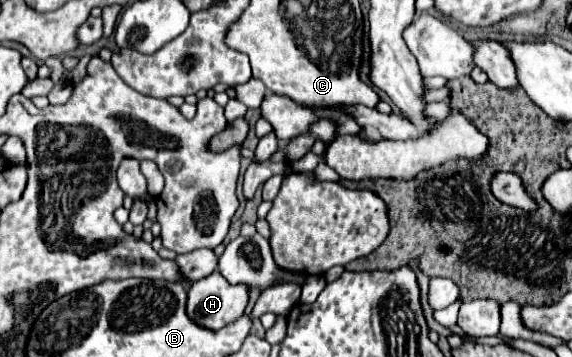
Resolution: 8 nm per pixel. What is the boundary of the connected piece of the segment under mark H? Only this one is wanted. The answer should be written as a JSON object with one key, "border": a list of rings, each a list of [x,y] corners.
{"border":[[[218,271],[188,289],[188,317],[206,329],[222,329],[246,309],[248,285],[230,285]]]}

